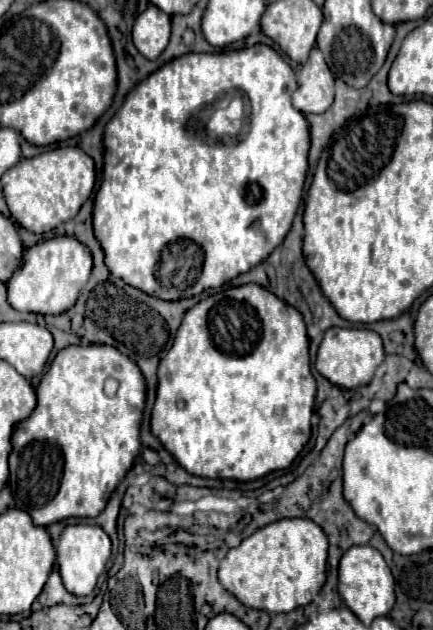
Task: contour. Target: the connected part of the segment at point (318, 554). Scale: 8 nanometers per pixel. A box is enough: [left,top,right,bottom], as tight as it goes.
[219,518,329,614]

